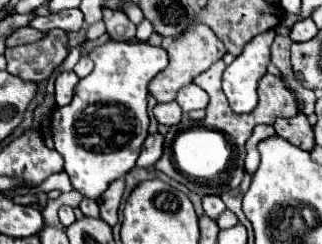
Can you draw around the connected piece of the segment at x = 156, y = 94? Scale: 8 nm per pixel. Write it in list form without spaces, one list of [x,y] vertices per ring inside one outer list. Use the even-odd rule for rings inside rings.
[[[191,24],[183,36],[179,36],[177,40],[171,42],[171,46],[167,48],[169,54],[169,66],[167,70],[161,70],[151,82],[149,82],[149,94],[157,100],[157,102],[173,102],[175,94],[179,88],[191,84],[201,72],[205,72],[207,68],[211,68],[213,62],[217,62],[223,54],[225,54],[225,46],[223,42],[213,34],[211,28],[207,28],[205,24]]]

